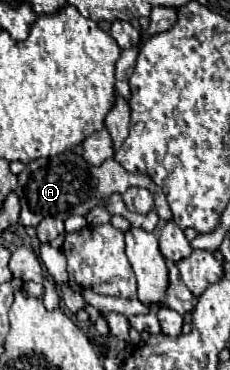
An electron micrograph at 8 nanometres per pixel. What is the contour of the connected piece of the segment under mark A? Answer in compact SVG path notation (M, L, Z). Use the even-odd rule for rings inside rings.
M61 153L51 159L35 159L27 165L23 173L19 173L19 199L21 199L21 215L19 223L23 227L37 227L37 223L45 217L67 219L69 215L87 215L95 205L105 201L113 193L125 193L129 185L145 187L153 193L157 203L157 215L161 221L171 221L171 209L167 205L165 193L147 177L139 173L127 173L115 159L107 159L103 165L93 167L81 155Z

